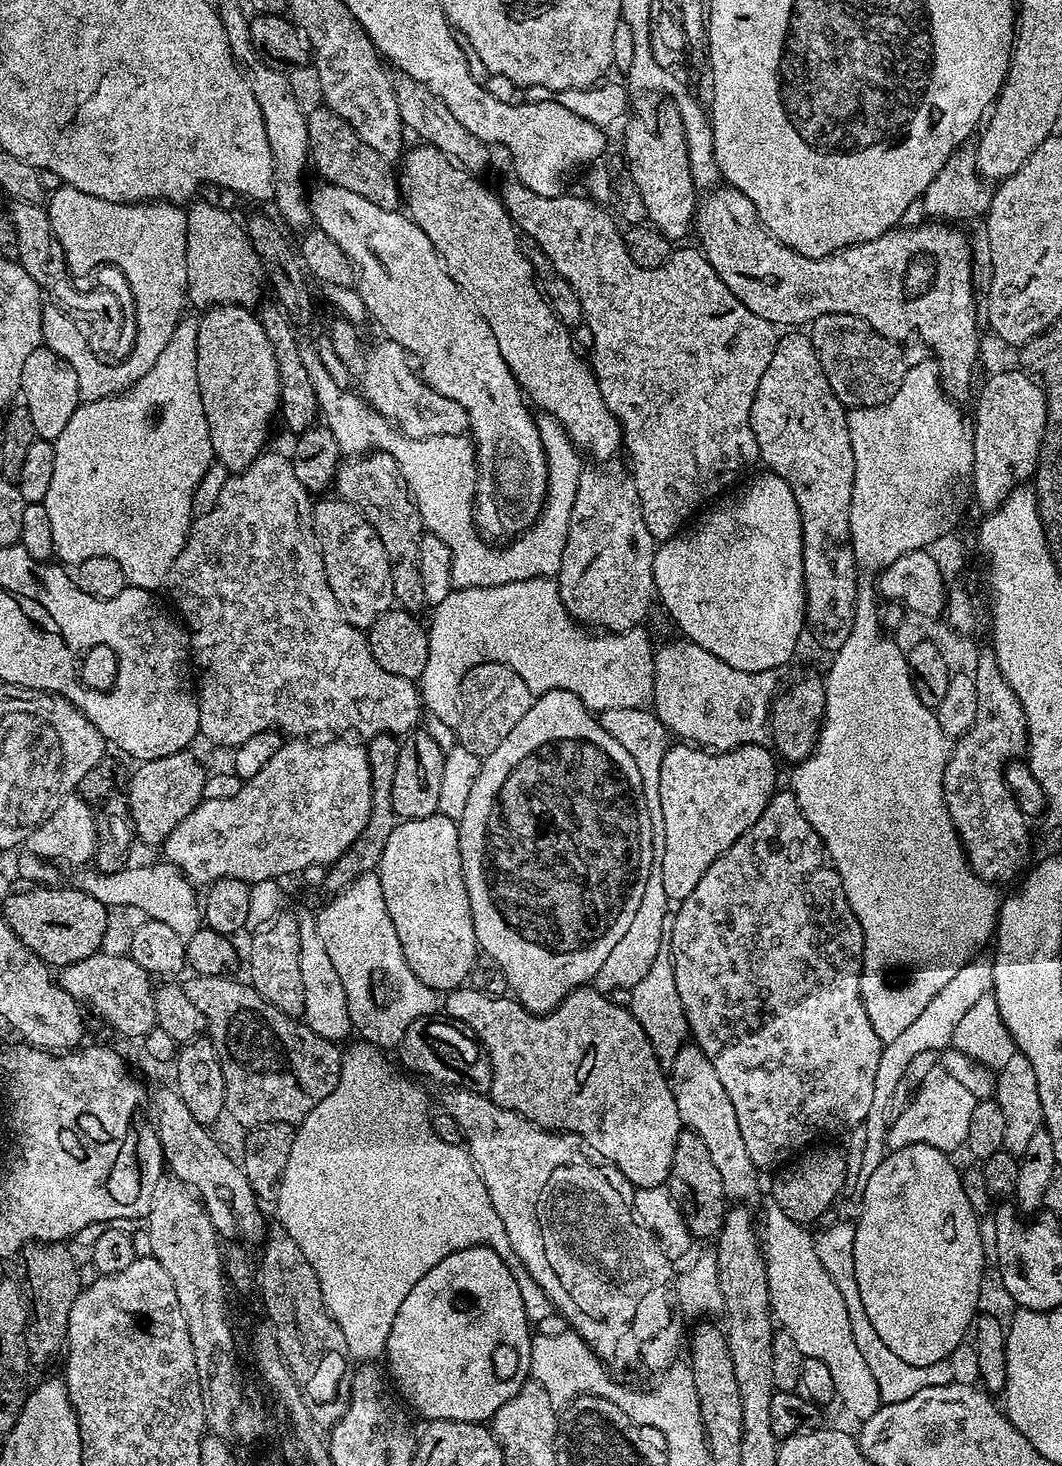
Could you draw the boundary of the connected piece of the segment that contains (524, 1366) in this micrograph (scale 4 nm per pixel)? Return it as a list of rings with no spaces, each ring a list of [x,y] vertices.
[[[487,1246],[458,1250],[454,1254],[442,1258],[442,1262],[438,1262],[438,1266],[434,1266],[434,1270],[430,1270],[420,1281],[418,1289],[420,1301],[417,1302],[416,1308],[409,1307],[407,1309],[407,1312],[409,1311],[408,1317],[406,1317],[406,1312],[402,1320],[402,1324],[405,1324],[408,1328],[397,1326],[390,1330],[390,1338],[384,1347],[384,1356],[386,1361],[388,1360],[388,1364],[386,1363],[387,1375],[390,1377],[397,1393],[406,1401],[407,1407],[413,1413],[421,1412],[425,1421],[457,1420],[458,1422],[470,1422],[471,1424],[491,1421],[493,1414],[508,1402],[530,1378],[532,1371],[530,1350],[532,1349],[534,1332],[533,1329],[528,1329],[530,1321],[526,1314],[526,1306],[522,1302],[522,1290],[516,1281],[516,1272],[504,1259],[505,1257],[501,1253],[495,1252],[493,1248]]]

